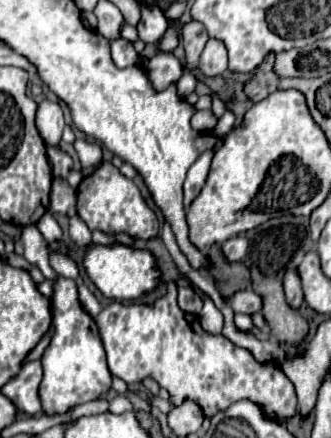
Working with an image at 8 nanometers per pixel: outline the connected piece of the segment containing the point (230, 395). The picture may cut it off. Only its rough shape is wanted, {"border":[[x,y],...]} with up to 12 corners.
{"border":[[107,304],[107,368],[151,376],[207,418],[241,398],[295,416],[277,362],[257,362],[177,304]]}

